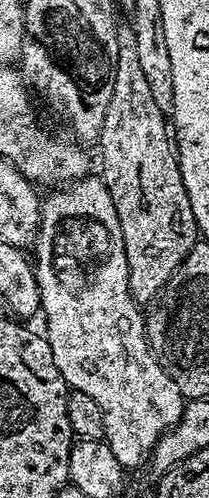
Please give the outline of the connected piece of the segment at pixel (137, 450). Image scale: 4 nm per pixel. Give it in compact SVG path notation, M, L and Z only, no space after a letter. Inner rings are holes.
M93 178L75 179L64 189L50 190L53 192L49 196L47 194L44 196L41 204L41 224L37 227L35 242L31 247L32 254L35 256L33 272L41 290L40 314L45 315L46 323L45 327L43 326L43 334L51 345L51 357L55 357L55 365L59 365L59 373L63 373L65 382L69 384L70 388L79 393L87 393L87 397L91 397L99 404L99 409L103 409L104 442L109 444L111 453L115 453L115 461L119 461L121 468L130 469L129 467L137 467L144 459L146 462L152 456L153 447L157 444L160 435L164 435L181 419L186 400L179 393L175 381L171 381L171 377L161 368L149 347L149 339L145 335L145 315L129 291L127 253L123 249L123 229L119 229L119 213L115 213L115 201L111 201L111 193L107 189L104 178Z

